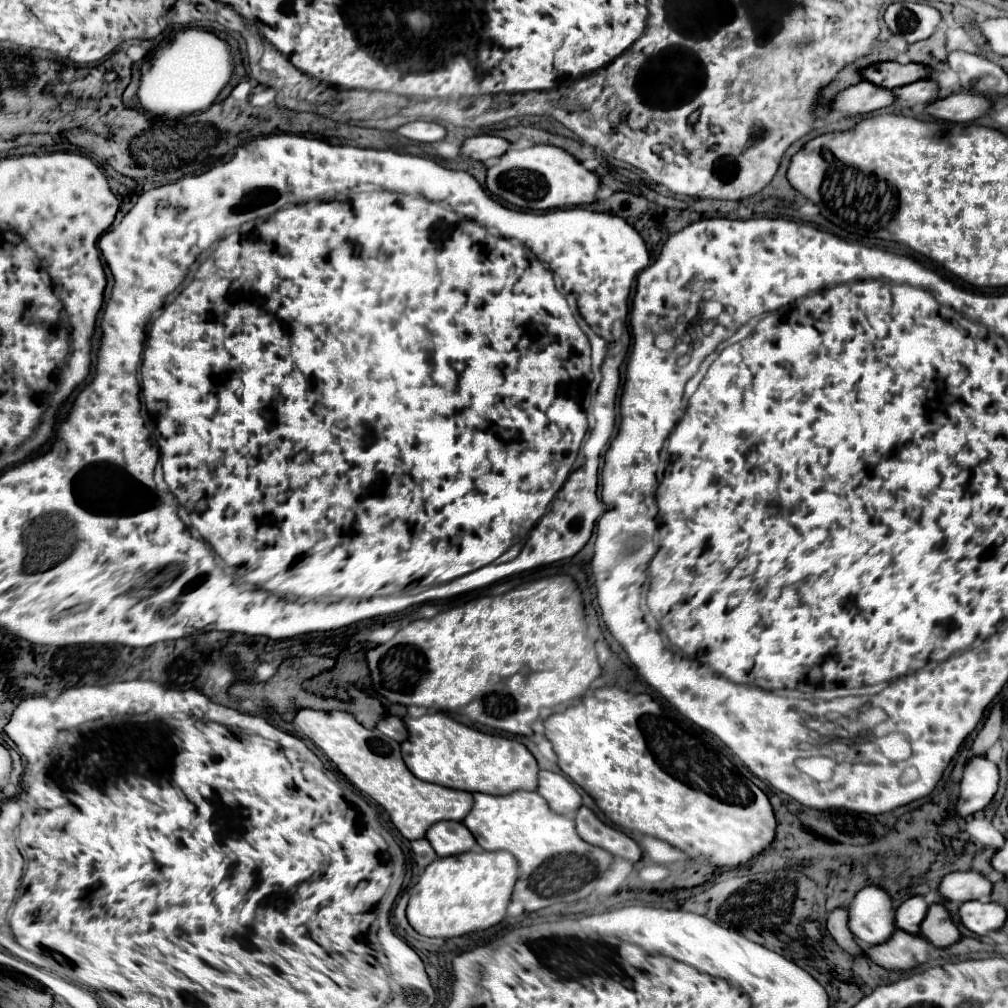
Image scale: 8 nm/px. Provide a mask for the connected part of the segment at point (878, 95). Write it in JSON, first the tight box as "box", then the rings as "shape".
{"box":[831,81,895,117],"shape":[[[861,81],[837,93],[831,103],[831,111],[839,111],[847,117],[853,117],[853,115],[865,115],[877,111],[881,107],[891,105],[893,101],[895,101],[893,91],[881,89],[869,81]]]}

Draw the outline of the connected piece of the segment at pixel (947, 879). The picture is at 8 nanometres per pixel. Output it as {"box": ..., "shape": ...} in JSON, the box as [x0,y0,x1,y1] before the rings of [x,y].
{"box":[939,871,991,903],"shape":[[[965,871],[965,873],[947,873],[939,883],[939,895],[945,901],[965,903],[965,901],[987,901],[991,893],[991,881],[985,879],[977,871]]]}

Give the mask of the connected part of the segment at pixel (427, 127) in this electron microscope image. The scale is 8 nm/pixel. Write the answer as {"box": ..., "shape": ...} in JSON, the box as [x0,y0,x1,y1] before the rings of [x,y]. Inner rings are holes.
{"box":[395,121,445,143],"shape":[[[413,121],[413,123],[405,123],[401,127],[395,129],[397,135],[413,139],[413,141],[423,141],[423,143],[433,143],[433,141],[441,141],[445,137],[445,129],[437,123],[425,123],[425,121]]]}

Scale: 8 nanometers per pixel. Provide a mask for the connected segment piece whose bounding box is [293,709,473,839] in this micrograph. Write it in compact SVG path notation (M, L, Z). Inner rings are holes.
M299 709L293 723L323 751L323 755L327 755L337 765L337 769L354 787L364 796L375 799L389 813L393 825L407 839L425 837L427 829L437 821L463 821L463 817L473 807L471 793L417 779L407 769L399 743L385 737L377 729L365 729L351 713Z

